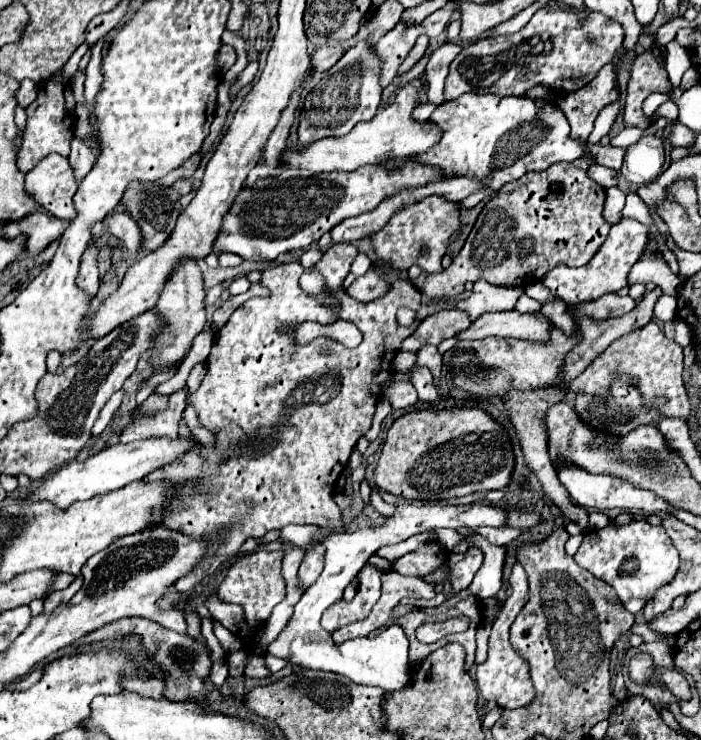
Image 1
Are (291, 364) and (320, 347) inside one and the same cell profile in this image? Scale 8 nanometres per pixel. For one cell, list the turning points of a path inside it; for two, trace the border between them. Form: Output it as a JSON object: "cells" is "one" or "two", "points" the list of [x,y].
{"cells":"one","points":[[304,351]]}

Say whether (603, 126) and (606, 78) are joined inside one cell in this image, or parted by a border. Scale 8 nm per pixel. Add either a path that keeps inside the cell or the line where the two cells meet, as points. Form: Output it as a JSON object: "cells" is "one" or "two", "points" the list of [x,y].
{"cells":"two","points":[[588,141],[599,112],[611,102],[619,99]]}

